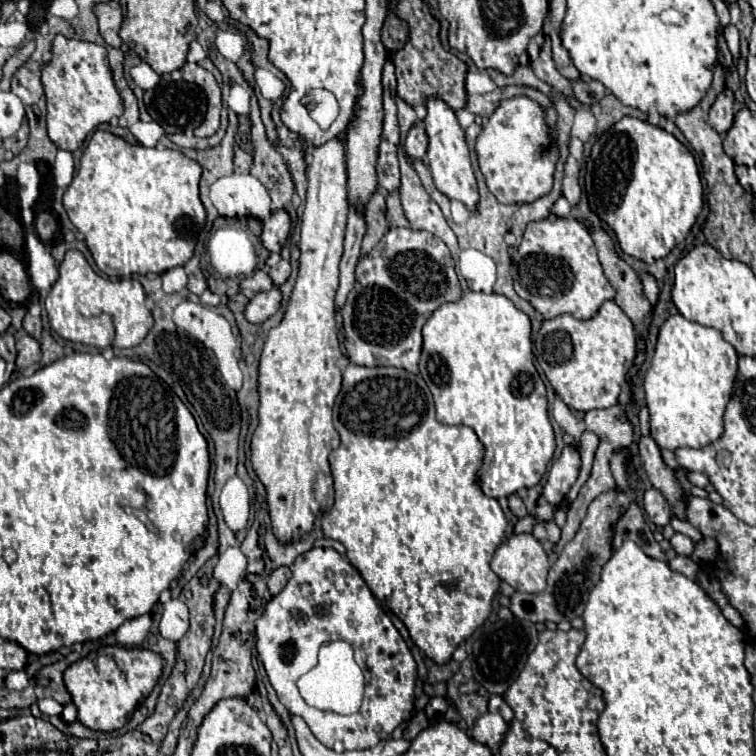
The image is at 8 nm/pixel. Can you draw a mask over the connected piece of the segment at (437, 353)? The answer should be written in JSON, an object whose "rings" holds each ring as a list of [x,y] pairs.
{"rings":[[[467,292],[457,302],[445,302],[443,306],[439,306],[433,312],[433,316],[423,326],[423,350],[421,350],[419,370],[421,370],[421,376],[423,376],[423,380],[427,382],[431,394],[433,394],[435,408],[437,408],[437,420],[443,422],[443,424],[465,424],[465,426],[473,428],[475,434],[479,436],[479,440],[483,442],[485,458],[483,458],[483,468],[479,470],[477,482],[481,484],[481,490],[485,492],[485,496],[489,496],[489,498],[505,498],[509,494],[515,494],[521,488],[531,488],[531,486],[539,484],[539,480],[547,472],[549,460],[553,458],[555,436],[553,436],[553,428],[551,428],[551,422],[549,422],[549,414],[547,414],[547,390],[545,390],[545,384],[539,378],[539,374],[535,374],[537,370],[535,370],[533,352],[531,352],[531,320],[529,320],[529,316],[525,312],[515,308],[515,304],[509,298],[501,296],[501,294]]]}

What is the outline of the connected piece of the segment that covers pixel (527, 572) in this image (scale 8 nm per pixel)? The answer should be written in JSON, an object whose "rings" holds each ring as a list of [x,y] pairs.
{"rings":[[[513,534],[493,554],[491,570],[517,592],[543,592],[549,560],[533,534]]]}

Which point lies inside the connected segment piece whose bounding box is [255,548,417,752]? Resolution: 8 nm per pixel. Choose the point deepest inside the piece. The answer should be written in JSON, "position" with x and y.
{"position":[326,599]}

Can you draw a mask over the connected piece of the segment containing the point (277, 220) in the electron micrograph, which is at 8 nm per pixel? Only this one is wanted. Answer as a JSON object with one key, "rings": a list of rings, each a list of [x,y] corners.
{"rings":[[[285,208],[275,210],[271,218],[263,224],[263,234],[261,234],[263,246],[269,252],[281,252],[283,244],[289,238],[289,230],[291,230],[291,220],[289,220],[287,210]]]}

